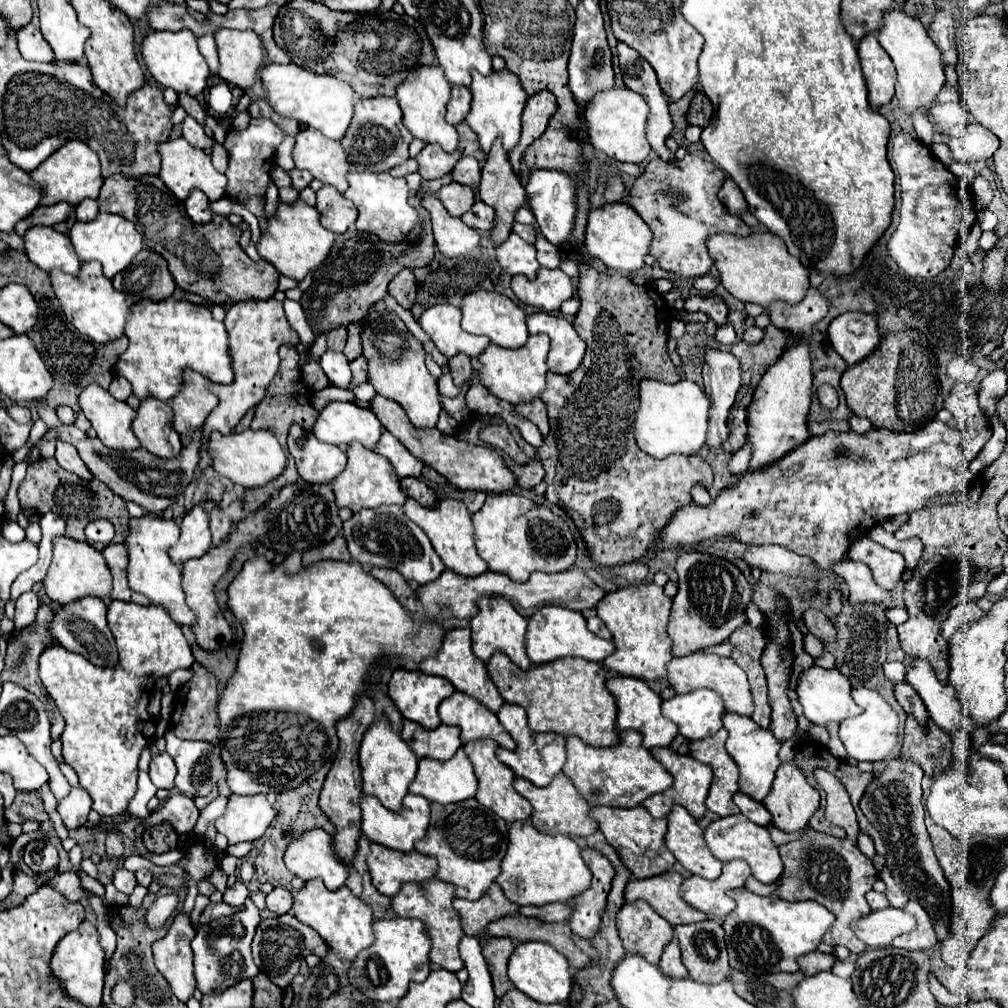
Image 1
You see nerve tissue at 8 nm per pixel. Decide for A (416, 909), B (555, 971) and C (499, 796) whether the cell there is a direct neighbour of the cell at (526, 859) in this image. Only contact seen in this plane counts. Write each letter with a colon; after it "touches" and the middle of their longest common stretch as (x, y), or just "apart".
A: apart
B: apart
C: touches (519, 820)

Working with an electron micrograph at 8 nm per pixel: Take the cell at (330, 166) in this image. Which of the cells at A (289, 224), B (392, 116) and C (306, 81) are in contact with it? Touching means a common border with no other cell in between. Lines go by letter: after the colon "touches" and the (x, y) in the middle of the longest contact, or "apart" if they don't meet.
A: apart
B: touches (345, 155)
C: touches (321, 133)

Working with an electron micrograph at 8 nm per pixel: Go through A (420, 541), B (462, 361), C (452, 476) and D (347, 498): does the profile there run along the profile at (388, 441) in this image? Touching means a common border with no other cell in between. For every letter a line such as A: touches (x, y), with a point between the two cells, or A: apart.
A: apart
B: apart
C: touches (404, 446)
D: touches (388, 461)

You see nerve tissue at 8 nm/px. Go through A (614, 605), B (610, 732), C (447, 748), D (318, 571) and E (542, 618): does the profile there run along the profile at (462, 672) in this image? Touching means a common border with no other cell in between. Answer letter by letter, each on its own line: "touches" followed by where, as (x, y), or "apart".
A: apart
B: touches (493, 682)
C: apart
D: touches (435, 651)
E: apart

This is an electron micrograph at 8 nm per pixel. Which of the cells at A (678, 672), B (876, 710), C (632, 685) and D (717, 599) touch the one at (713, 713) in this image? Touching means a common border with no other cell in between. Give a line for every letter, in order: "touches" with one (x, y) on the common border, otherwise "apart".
A: touches (709, 690)
B: apart
C: touches (668, 718)
D: apart

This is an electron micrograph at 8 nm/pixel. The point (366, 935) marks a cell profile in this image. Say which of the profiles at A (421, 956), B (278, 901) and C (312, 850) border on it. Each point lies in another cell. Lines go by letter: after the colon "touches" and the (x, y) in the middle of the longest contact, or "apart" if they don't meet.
A: touches (369, 945)
B: touches (292, 902)
C: touches (324, 884)

